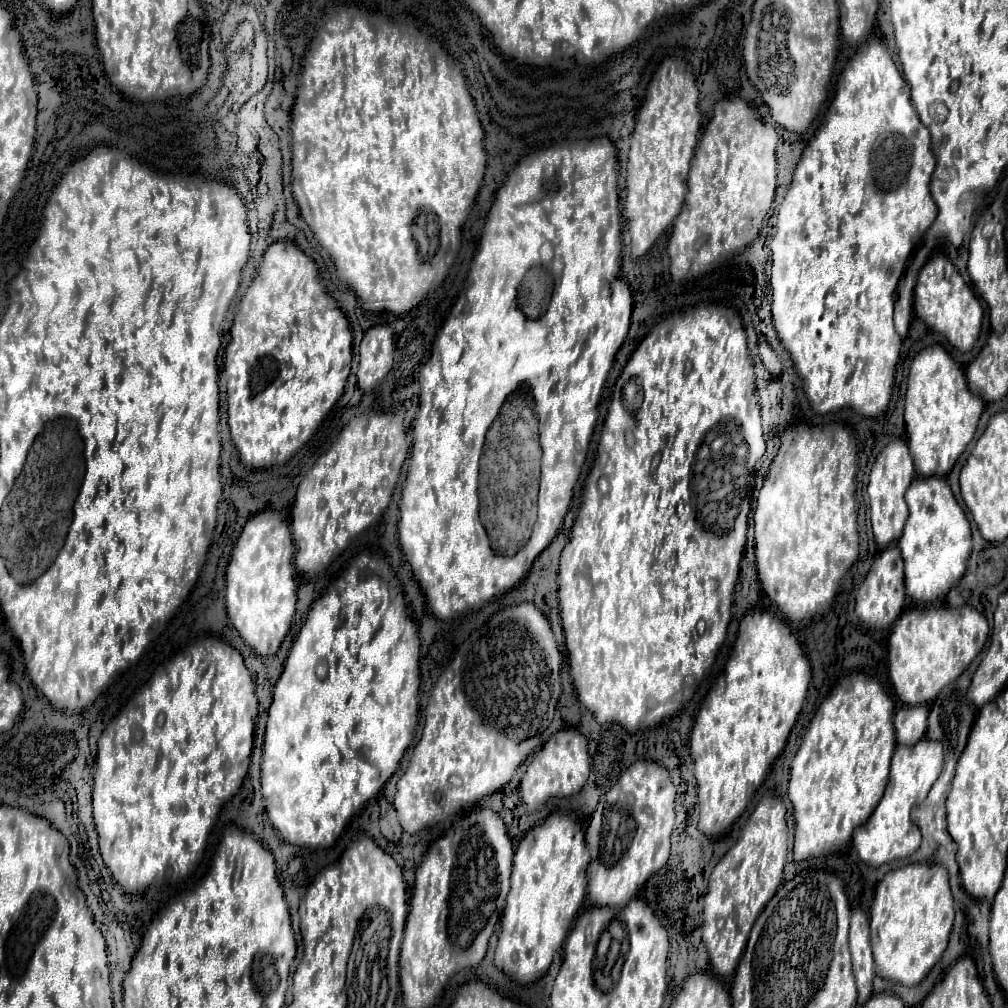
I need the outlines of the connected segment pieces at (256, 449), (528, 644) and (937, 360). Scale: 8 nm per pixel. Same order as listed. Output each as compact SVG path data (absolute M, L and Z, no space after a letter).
M278 240L266 250L256 278L238 306L230 336L232 340L224 358L228 426L240 460L250 468L286 464L308 442L324 416L344 394L352 366L352 334L348 320L338 312L336 300L324 292L314 260L294 242Z
M530 602L494 614L482 628L470 634L430 694L422 738L414 748L408 770L398 780L394 808L406 832L428 830L442 818L476 806L480 798L498 792L510 782L516 768L540 746L542 732L554 718L560 696L560 664L562 654L550 622Z
M930 346L914 358L904 408L908 448L914 458L916 474L920 478L948 476L960 454L974 438L980 414L984 412L984 400L968 390L962 368L942 346Z

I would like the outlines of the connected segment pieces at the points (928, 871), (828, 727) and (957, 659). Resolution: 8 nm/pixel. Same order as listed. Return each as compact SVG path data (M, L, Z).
M908 864L902 870L888 872L876 888L876 896L870 908L870 932L872 932L872 952L876 960L876 974L884 980L898 982L902 986L920 984L934 964L942 958L950 930L954 922L954 898L948 884L946 868L938 864Z
M853 672L837 682L830 696L816 710L802 744L792 760L788 798L794 806L796 834L794 834L794 862L808 858L828 856L848 846L852 832L868 822L868 816L874 812L884 788L888 784L890 760L896 748L894 728L892 728L894 702L882 690L880 682L868 678L867 672Z
M916 606L906 610L888 640L888 662L894 690L902 704L916 706L932 702L946 684L956 680L982 652L988 640L988 622L972 606L950 610L946 606Z

